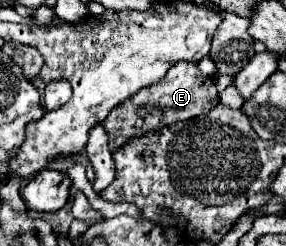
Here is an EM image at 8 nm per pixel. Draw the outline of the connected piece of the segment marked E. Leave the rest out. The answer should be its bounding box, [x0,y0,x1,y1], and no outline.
[104,62,220,150]

